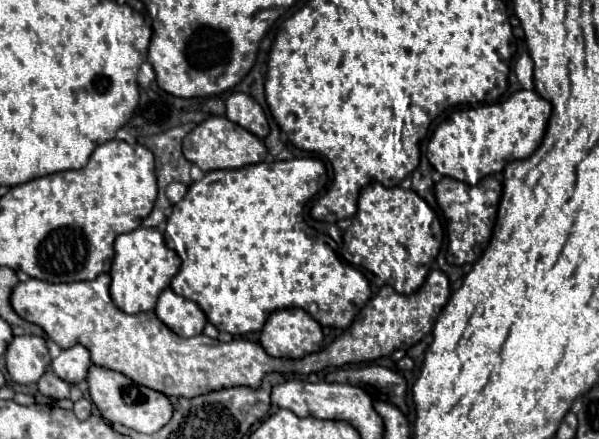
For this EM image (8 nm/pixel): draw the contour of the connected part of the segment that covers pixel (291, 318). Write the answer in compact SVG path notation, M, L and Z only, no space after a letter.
M303 309L273 311L261 329L261 347L277 359L303 359L323 345L321 325Z

